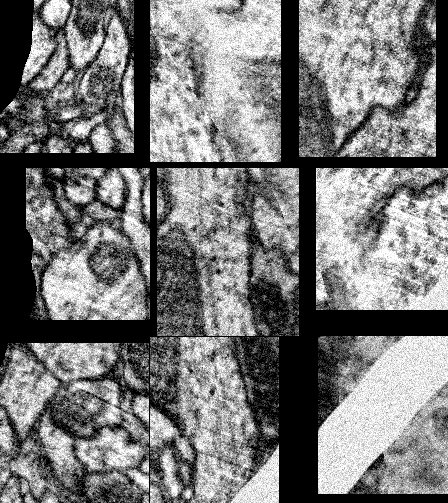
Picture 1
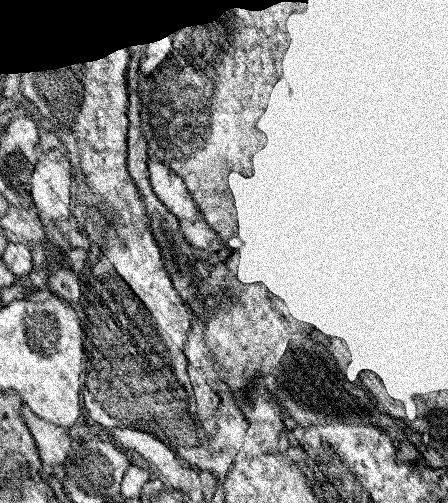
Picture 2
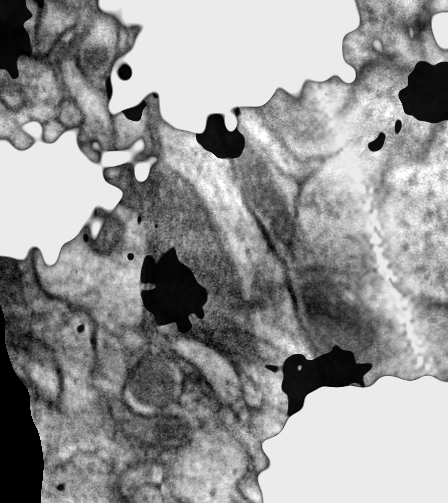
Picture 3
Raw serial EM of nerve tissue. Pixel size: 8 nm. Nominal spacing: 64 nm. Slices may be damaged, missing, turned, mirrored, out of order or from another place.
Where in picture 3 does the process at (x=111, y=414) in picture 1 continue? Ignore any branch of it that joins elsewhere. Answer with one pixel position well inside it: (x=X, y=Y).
(x=132, y=342)

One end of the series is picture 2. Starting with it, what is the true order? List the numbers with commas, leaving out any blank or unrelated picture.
2, 3, 1

